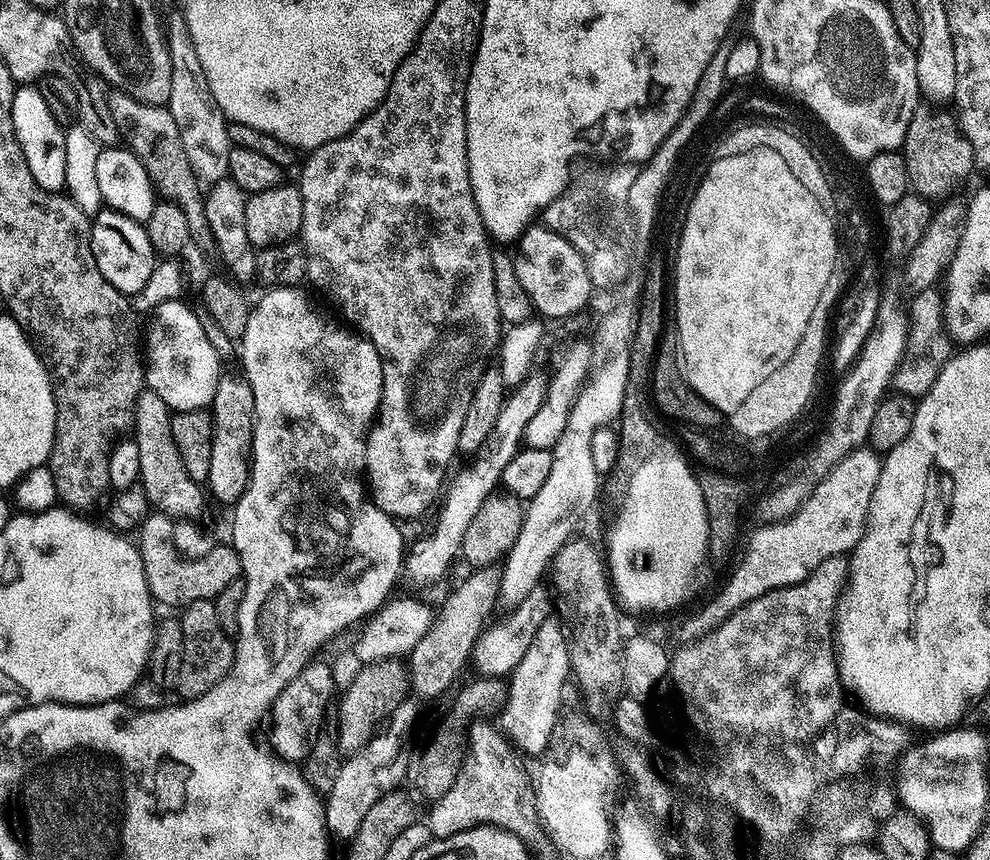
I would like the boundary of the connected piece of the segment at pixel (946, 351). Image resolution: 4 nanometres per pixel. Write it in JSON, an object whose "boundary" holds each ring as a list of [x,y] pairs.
{"boundary":[[[939,287],[921,288],[910,300],[910,319],[908,322],[908,341],[902,354],[902,362],[896,371],[895,391],[903,396],[919,398],[928,393],[930,386],[938,382],[942,366],[954,355],[954,341],[948,334],[945,323],[945,293]]]}

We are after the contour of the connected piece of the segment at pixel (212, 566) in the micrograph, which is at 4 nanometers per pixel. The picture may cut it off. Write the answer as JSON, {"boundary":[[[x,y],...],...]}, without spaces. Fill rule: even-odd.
{"boundary":[[[153,511],[138,529],[138,547],[140,557],[144,563],[144,573],[148,582],[148,589],[152,591],[152,599],[157,605],[165,604],[168,608],[183,610],[190,602],[199,600],[215,601],[216,595],[212,588],[216,588],[216,556],[212,560],[189,560],[181,556],[176,548],[160,548],[160,512]]]}

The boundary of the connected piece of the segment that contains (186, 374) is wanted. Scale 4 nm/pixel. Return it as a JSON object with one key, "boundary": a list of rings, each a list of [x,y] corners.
{"boundary":[[[171,300],[151,313],[149,319],[151,322],[146,336],[146,354],[144,350],[145,383],[147,389],[158,394],[171,411],[189,412],[194,409],[203,411],[211,407],[213,396],[217,392],[217,382],[222,375],[218,360],[220,354],[210,344],[196,319],[193,307],[188,304],[186,306],[184,303],[185,301],[182,300]]]}

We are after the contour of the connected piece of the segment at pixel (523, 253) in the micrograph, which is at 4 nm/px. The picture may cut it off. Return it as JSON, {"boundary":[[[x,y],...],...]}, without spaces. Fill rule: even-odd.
{"boundary":[[[536,222],[524,229],[514,251],[514,270],[533,309],[549,321],[560,320],[580,312],[594,295],[590,274],[582,254],[554,230]],[[517,247],[517,248],[516,248]],[[541,312],[541,313],[540,313]],[[549,316],[549,317],[548,317]]]}

